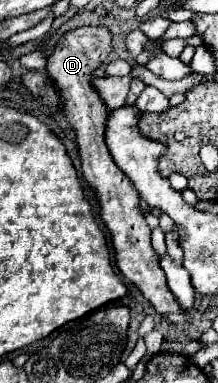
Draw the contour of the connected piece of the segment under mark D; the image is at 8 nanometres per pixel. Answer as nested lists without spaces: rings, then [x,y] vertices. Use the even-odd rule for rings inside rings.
[[[79,27],[73,31],[67,31],[55,45],[53,53],[47,61],[47,71],[51,79],[55,81],[57,89],[63,97],[63,113],[67,121],[73,125],[77,133],[77,145],[79,155],[83,163],[83,177],[89,183],[89,187],[95,191],[95,197],[99,201],[99,215],[105,223],[105,227],[111,233],[111,243],[115,251],[115,263],[119,273],[131,281],[143,297],[153,305],[153,309],[167,319],[167,323],[175,325],[177,331],[185,331],[189,327],[189,317],[183,307],[179,307],[177,299],[171,295],[165,273],[159,267],[159,257],[151,247],[151,229],[145,223],[145,217],[139,209],[139,193],[133,187],[133,183],[127,179],[123,171],[115,165],[111,159],[109,147],[105,143],[105,123],[107,123],[107,105],[103,99],[99,99],[99,93],[95,87],[91,87],[93,73],[103,65],[107,55],[111,53],[111,41],[113,35],[107,27]]]

